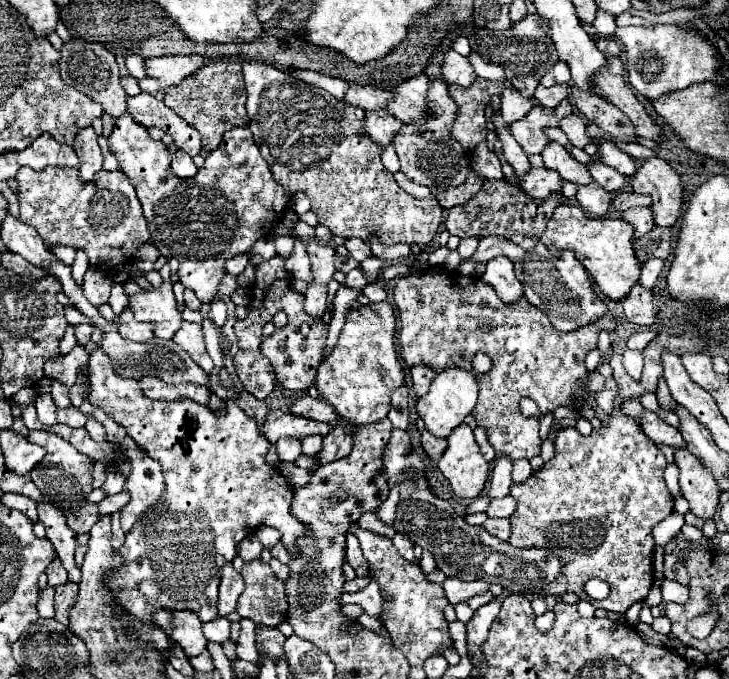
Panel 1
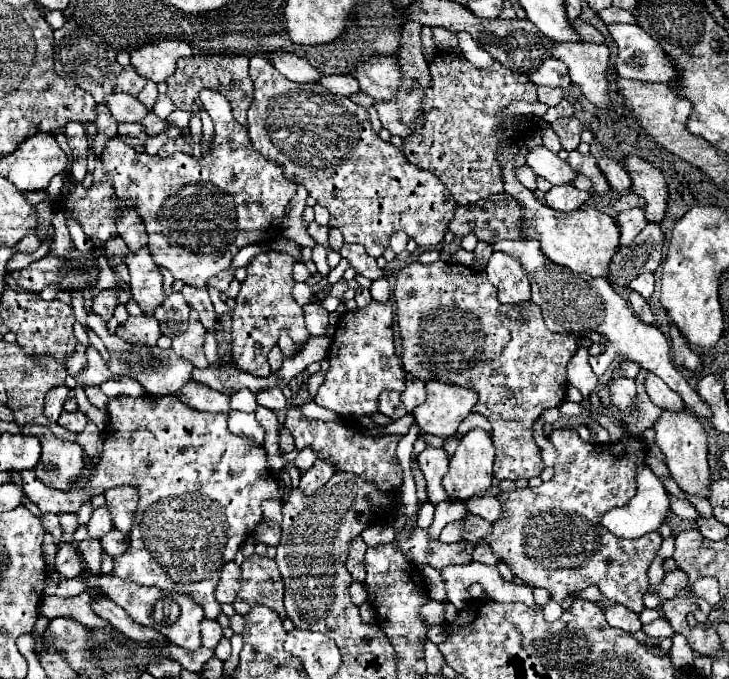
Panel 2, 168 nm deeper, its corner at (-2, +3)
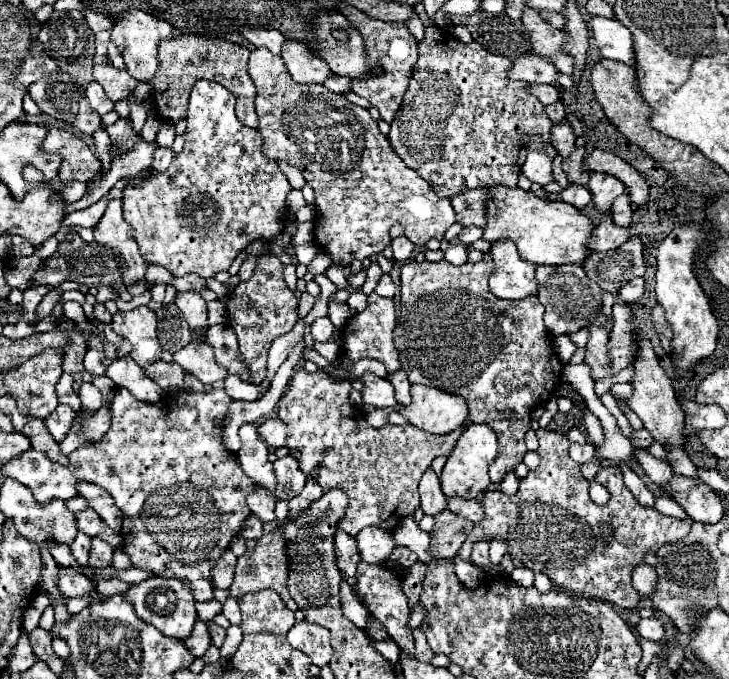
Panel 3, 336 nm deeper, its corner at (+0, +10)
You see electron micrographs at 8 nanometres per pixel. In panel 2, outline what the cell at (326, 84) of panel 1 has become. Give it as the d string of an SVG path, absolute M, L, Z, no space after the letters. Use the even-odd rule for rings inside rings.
M276 49L276 51L268 53L268 57L270 57L270 63L274 65L274 69L278 69L290 81L296 81L296 83L316 83L320 79L320 73L316 69L312 69L306 59L294 55L290 51Z

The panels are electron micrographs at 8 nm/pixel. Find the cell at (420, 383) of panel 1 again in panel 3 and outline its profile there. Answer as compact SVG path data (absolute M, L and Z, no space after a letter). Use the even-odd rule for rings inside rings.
M398 370L396 374L390 374L388 378L390 378L390 382L392 382L394 390L396 390L396 402L408 406L410 400L412 400L412 396L410 396L410 388L412 388L412 384L410 384L410 380L406 378L406 374L404 374L402 370Z

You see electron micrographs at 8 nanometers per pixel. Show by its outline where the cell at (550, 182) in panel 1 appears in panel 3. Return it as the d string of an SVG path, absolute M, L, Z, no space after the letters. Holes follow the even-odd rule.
M572 184L572 186L564 188L558 194L548 194L548 200L560 200L560 202L568 202L568 204L572 204L576 208L584 208L592 200L592 194L590 194L590 190L586 186Z

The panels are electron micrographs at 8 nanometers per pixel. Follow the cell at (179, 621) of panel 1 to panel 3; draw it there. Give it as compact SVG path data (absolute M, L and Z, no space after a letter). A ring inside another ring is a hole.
M152 576L148 580L142 580L140 584L130 584L130 588L122 594L126 602L130 602L136 610L136 616L144 622L156 626L164 636L172 638L188 638L192 632L194 622L198 620L196 612L196 600L192 596L192 590L188 582L178 578L164 578L164 576Z

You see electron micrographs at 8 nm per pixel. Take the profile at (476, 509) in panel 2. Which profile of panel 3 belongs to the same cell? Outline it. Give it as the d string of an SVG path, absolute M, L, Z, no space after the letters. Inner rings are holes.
M448 498L448 508L472 522L480 522L484 518L484 506L480 500L468 500L468 498Z

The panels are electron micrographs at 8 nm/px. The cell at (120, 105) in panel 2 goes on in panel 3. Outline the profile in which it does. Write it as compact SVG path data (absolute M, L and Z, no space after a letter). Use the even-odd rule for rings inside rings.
M90 82L90 84L88 84L86 96L88 96L88 102L90 102L92 110L96 110L98 114L108 114L108 112L112 112L114 106L116 106L116 102L112 102L112 100L106 96L104 88L102 88L98 82Z

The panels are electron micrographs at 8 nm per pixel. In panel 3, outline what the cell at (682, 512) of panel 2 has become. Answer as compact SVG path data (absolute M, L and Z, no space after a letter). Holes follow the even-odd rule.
M636 450L636 460L638 464L644 468L644 472L648 474L648 478L658 484L658 486L666 486L670 482L670 478L674 476L674 470L668 462L656 460L652 454L648 454L646 450Z

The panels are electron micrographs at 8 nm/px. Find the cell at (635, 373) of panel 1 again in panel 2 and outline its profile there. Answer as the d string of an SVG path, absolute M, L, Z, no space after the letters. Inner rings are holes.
M652 373L646 375L644 379L644 389L648 393L648 397L660 407L660 409L670 409L670 411L678 411L684 409L684 403L680 399L678 393L670 391L668 385L664 385L664 381L660 377L654 377Z

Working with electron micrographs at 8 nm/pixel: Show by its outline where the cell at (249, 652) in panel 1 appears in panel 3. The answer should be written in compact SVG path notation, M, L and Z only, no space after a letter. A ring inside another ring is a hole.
M228 598L228 600L222 604L222 614L230 620L230 624L238 624L238 622L240 622L240 608L238 608L238 600Z

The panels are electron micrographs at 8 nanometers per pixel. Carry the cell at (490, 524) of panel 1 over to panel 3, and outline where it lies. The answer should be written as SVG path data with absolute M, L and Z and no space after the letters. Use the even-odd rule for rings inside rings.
M448 508L436 514L434 520L436 524L432 528L432 552L440 558L452 560L456 556L456 550L460 550L462 542L466 540L466 534L474 528L474 522L460 514L454 514Z

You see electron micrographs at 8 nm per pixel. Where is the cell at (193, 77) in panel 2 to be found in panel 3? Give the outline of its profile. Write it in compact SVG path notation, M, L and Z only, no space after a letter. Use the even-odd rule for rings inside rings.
M176 32L176 38L160 44L160 50L158 50L160 72L156 72L150 82L154 86L152 98L154 98L154 106L156 106L156 116L160 116L164 120L174 120L174 122L184 118L194 82L206 78L206 80L216 80L222 86L226 86L236 96L238 120L244 126L256 128L258 118L254 112L254 86L246 72L248 56L250 56L250 50L242 44L236 44L230 40L204 38L198 34L178 34Z

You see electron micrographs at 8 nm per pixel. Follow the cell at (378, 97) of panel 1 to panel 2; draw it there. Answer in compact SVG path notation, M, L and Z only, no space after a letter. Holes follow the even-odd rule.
M322 75L318 83L336 95L350 97L352 93L358 93L358 81L354 81L350 75Z

